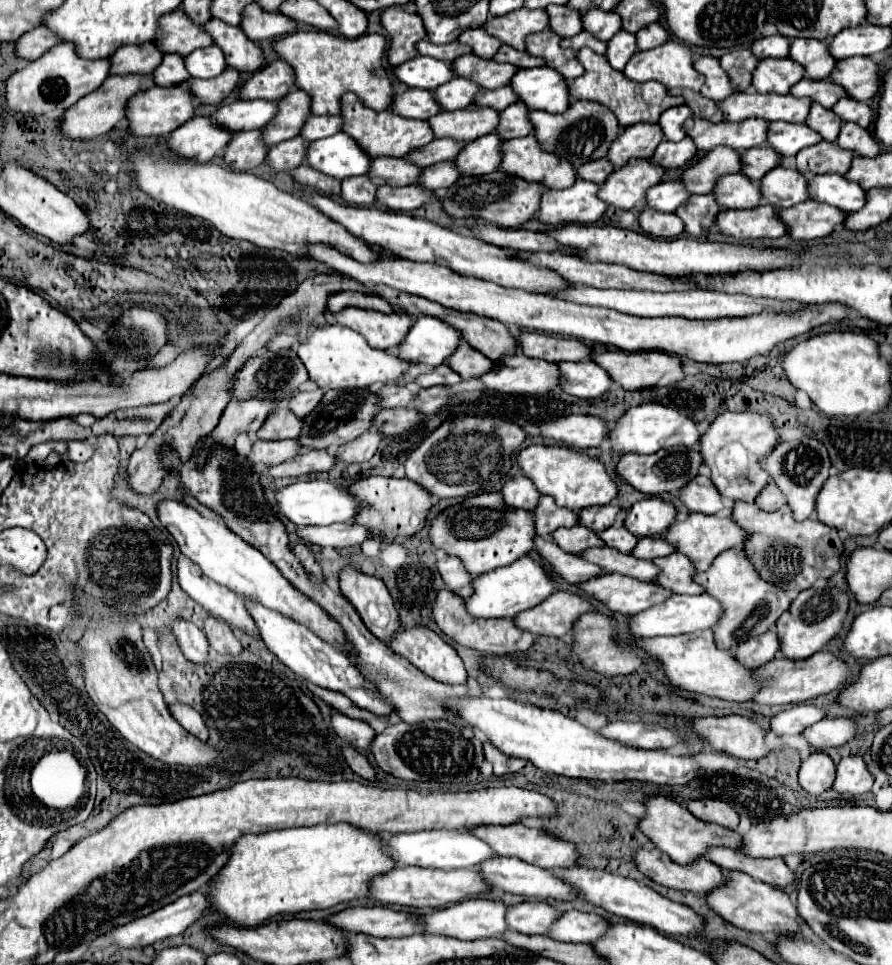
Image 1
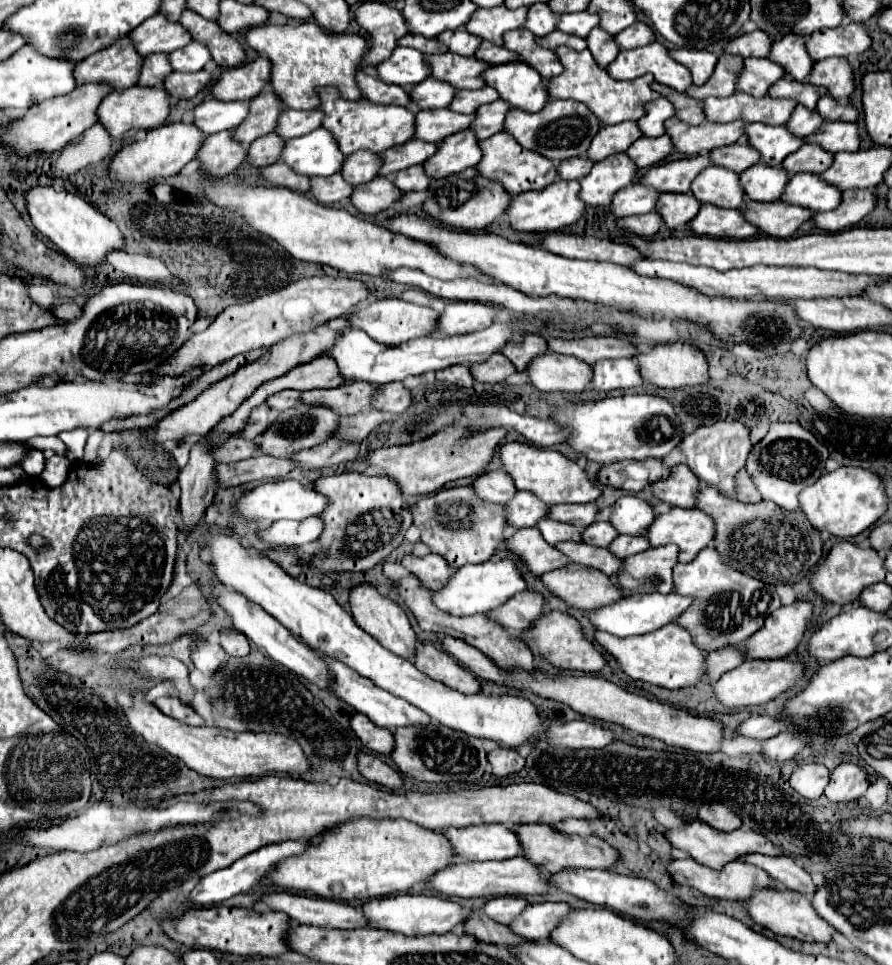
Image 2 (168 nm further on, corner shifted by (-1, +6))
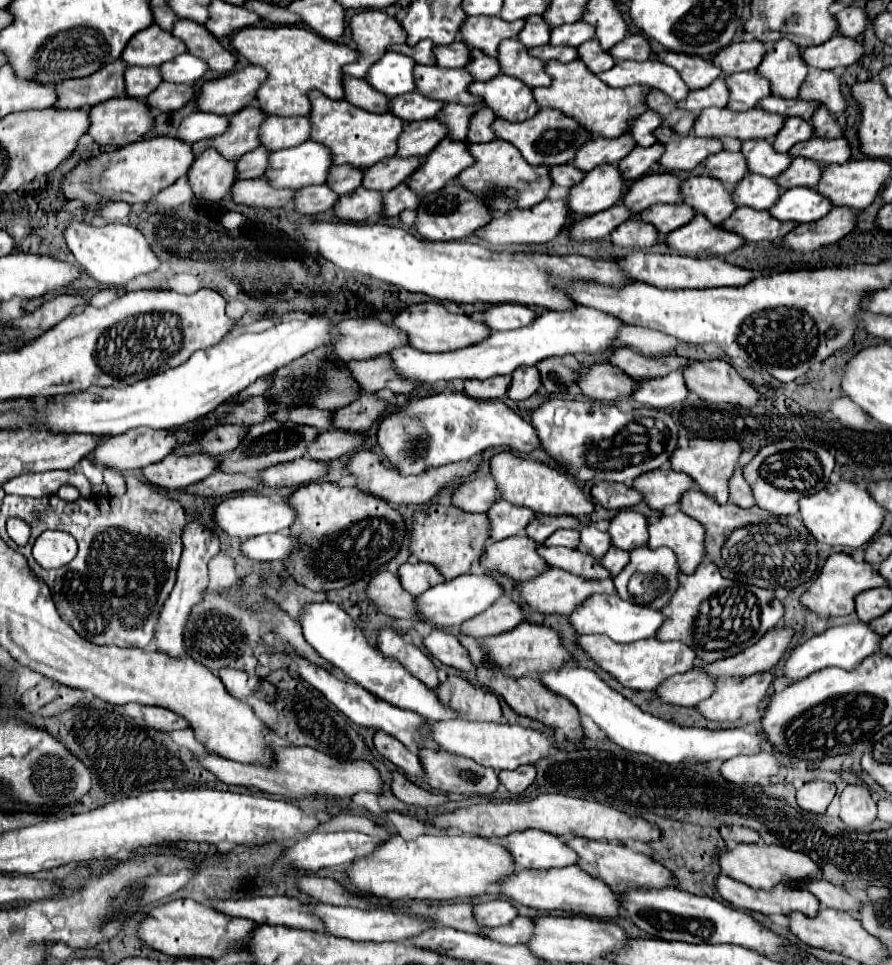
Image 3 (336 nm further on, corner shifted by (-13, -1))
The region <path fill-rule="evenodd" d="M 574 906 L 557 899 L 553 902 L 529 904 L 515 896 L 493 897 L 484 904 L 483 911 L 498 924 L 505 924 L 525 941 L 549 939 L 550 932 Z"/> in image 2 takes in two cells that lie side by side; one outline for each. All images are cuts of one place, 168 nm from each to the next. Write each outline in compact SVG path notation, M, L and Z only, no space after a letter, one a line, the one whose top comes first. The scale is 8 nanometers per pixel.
M515 896L493 897L484 904L483 911L490 919L498 924L510 924L528 907L529 902L524 898Z
M557 899L553 902L541 902L529 904L523 908L522 913L517 919L507 924L512 932L517 933L525 941L539 941L549 939L550 932L559 924L574 906L564 904Z

